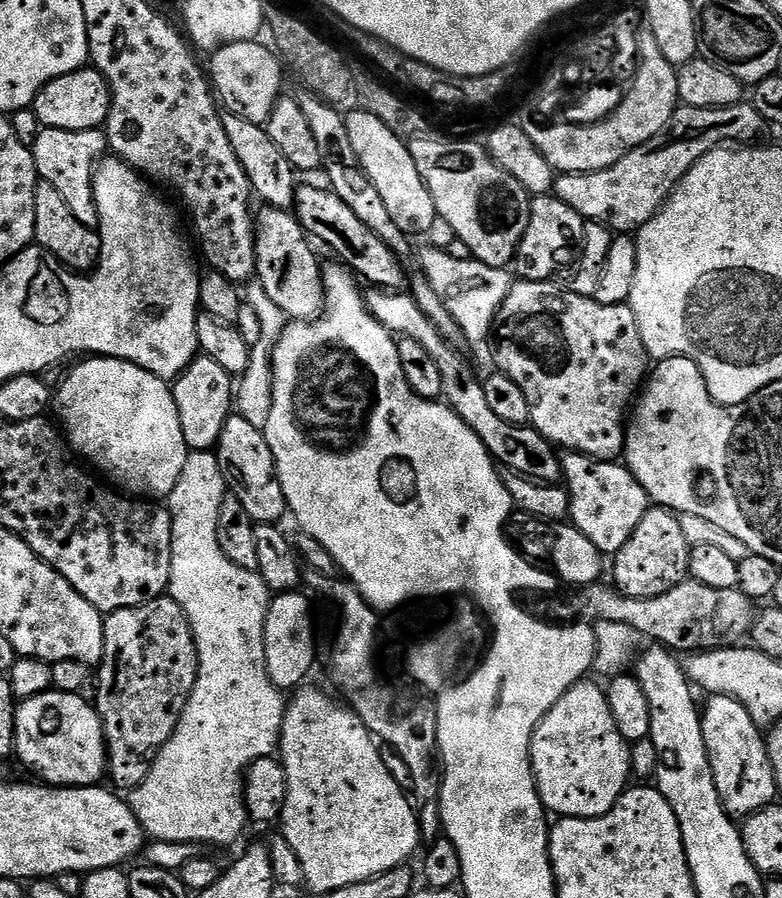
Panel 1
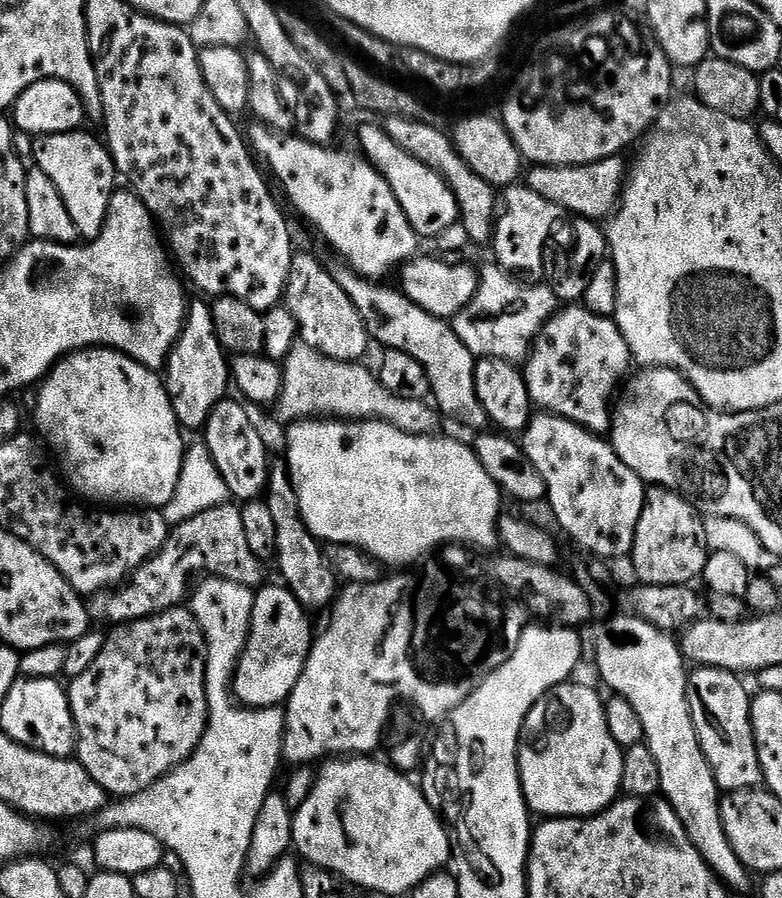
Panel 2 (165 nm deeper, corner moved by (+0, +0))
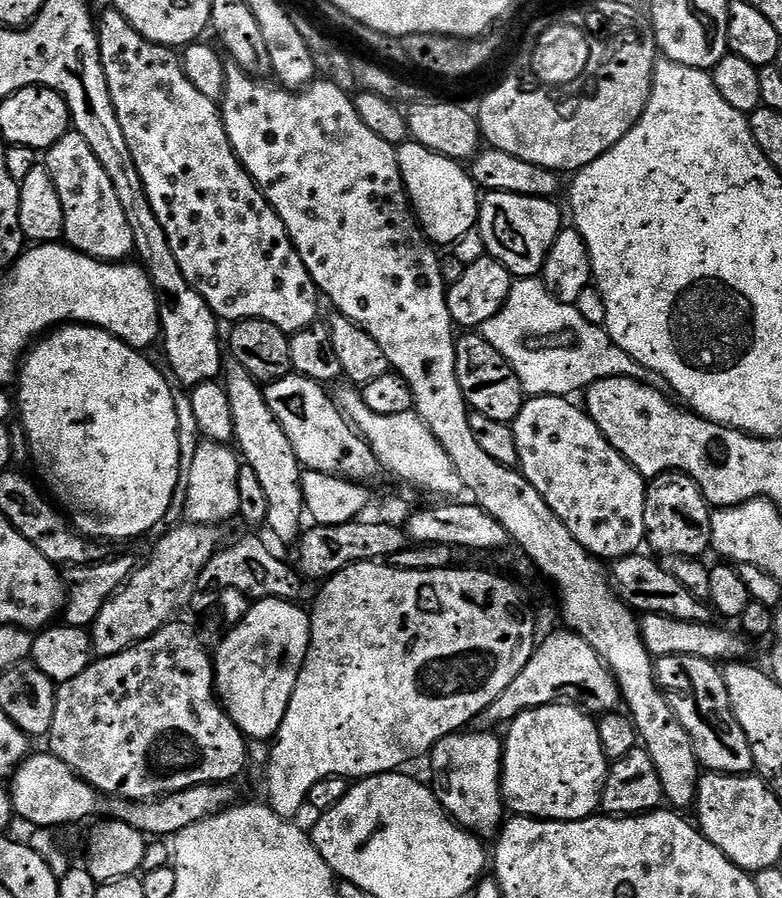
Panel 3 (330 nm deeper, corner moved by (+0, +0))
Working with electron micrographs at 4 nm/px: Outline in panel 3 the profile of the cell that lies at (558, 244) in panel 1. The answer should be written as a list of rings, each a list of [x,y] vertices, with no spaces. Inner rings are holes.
[[[490,192],[480,201],[478,230],[487,255],[506,266],[513,277],[536,278],[544,271],[544,259],[562,231],[560,208],[543,196]]]

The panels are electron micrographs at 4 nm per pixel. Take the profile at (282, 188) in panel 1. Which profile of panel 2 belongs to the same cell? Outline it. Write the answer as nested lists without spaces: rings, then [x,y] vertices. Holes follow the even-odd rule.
[[[343,262],[331,265],[330,271],[334,282],[346,290],[346,298],[354,302],[358,314],[362,314],[362,322],[368,328],[368,335],[373,341],[384,344],[385,349],[397,348],[410,358],[418,358],[422,362],[422,370],[426,370],[426,378],[430,378],[431,399],[441,417],[453,420],[464,428],[484,430],[490,421],[486,410],[482,410],[482,402],[478,402],[478,390],[474,386],[477,357],[458,338],[451,323],[440,320],[434,314],[426,314],[409,296],[395,287],[387,288],[384,282],[360,276],[354,269]]]

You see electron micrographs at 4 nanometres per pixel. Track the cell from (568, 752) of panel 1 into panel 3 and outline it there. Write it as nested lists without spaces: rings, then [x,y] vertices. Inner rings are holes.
[[[567,702],[544,704],[541,708],[525,708],[511,720],[507,728],[508,740],[506,736],[502,744],[502,796],[507,807],[515,815],[532,816],[535,820],[584,820],[601,807],[604,778],[608,774],[610,761],[600,745],[600,739],[596,733],[596,720],[589,713],[585,712],[583,708],[578,708],[576,705]]]

